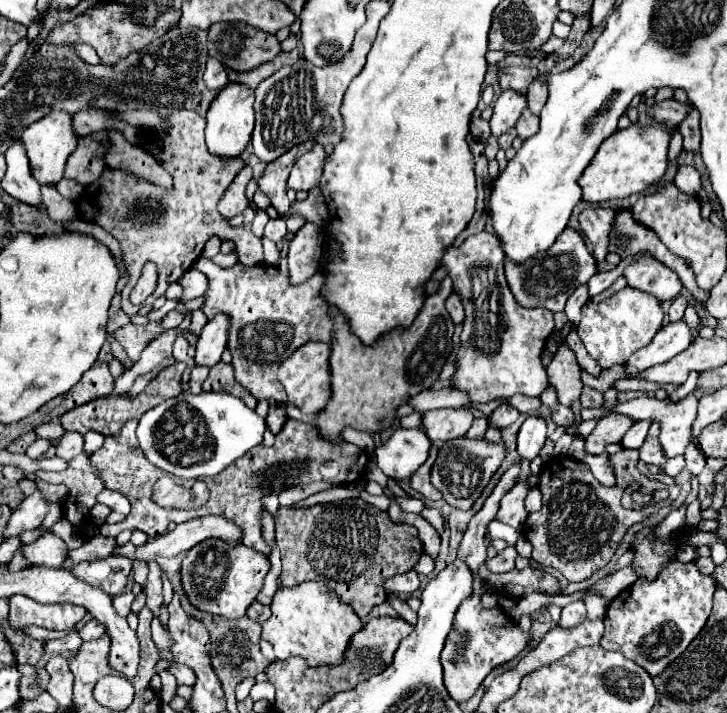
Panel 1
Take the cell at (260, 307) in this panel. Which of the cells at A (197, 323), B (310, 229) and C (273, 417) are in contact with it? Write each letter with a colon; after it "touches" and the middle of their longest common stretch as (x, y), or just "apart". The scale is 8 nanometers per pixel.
A: touches (204, 314)
B: touches (288, 274)
C: touches (276, 401)

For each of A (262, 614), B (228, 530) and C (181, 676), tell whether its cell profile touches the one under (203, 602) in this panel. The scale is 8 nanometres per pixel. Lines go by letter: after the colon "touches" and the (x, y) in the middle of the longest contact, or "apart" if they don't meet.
A: touches (249, 605)
B: touches (215, 539)
C: apart

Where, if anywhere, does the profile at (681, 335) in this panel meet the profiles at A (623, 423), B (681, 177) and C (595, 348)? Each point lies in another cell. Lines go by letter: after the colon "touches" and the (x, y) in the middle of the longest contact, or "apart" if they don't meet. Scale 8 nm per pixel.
A: apart
B: apart
C: touches (645, 345)

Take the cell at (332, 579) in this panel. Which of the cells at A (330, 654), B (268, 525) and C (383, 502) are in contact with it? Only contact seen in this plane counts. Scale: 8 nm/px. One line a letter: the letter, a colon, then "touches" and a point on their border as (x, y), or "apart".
A: touches (330, 591)
B: touches (275, 530)
C: touches (371, 505)

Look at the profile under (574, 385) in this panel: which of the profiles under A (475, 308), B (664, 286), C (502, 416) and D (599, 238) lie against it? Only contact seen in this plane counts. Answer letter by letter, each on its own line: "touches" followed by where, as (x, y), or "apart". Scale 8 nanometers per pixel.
A: touches (547, 376)
B: apart
C: apart
D: apart

